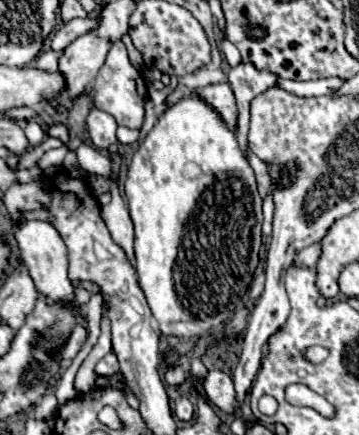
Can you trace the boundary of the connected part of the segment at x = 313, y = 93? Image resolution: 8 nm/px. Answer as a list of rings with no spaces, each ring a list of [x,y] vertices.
[[[279,79],[279,87],[287,89],[289,93],[301,95],[301,97],[319,97],[319,95],[329,95],[333,89],[339,89],[343,85],[341,79],[317,79],[317,81],[289,81],[289,79]]]

